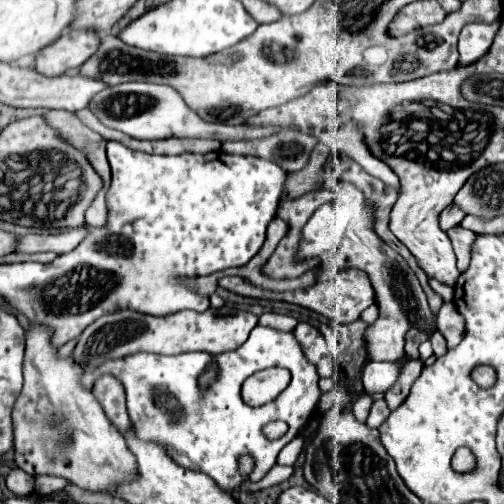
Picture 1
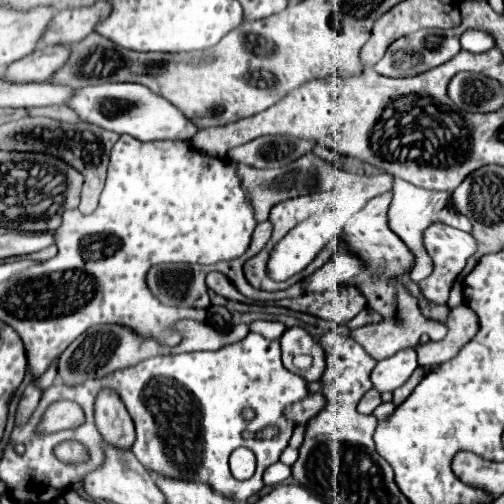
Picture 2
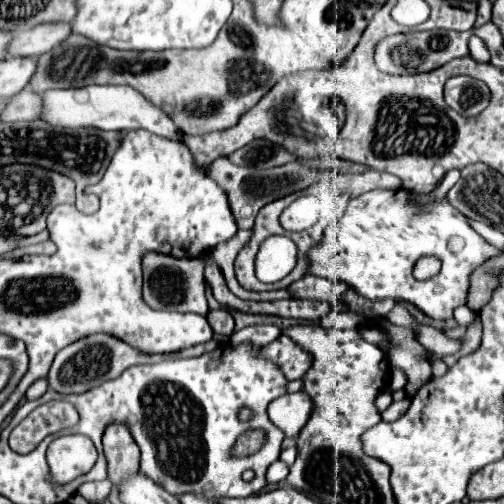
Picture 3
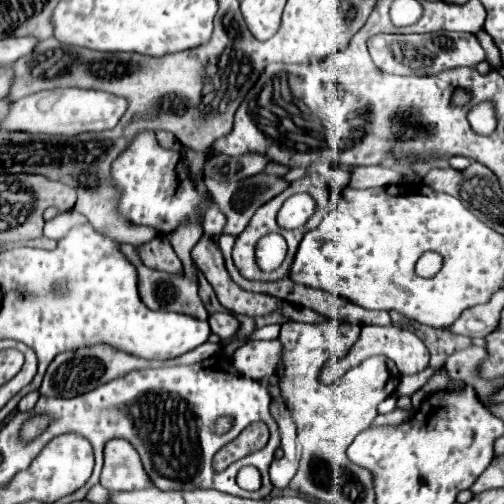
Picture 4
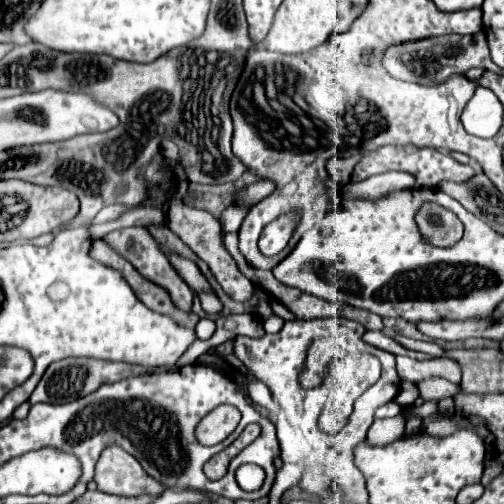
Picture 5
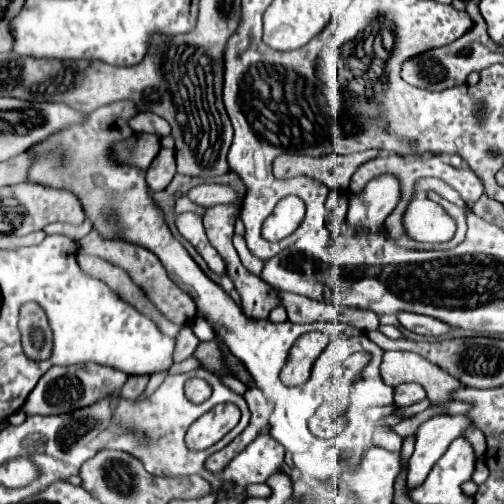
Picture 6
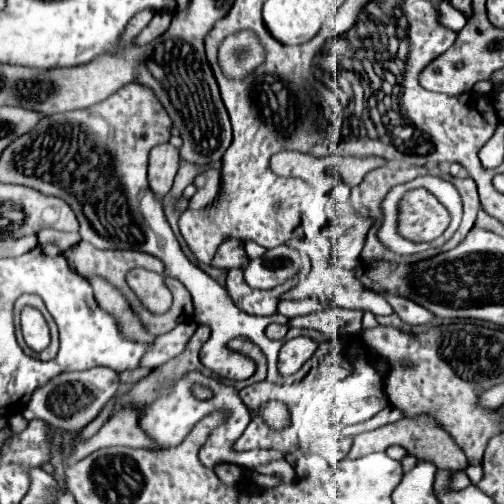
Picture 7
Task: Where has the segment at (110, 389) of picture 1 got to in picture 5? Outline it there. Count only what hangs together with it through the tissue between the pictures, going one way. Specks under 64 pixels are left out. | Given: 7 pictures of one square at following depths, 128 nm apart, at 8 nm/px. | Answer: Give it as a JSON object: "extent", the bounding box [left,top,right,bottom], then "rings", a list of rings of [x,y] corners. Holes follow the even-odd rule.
{"extent":[94,446,166,496],"rings":[[[108,446],[100,454],[100,460],[96,464],[94,482],[98,484],[98,490],[118,496],[138,496],[138,494],[158,494],[166,488],[152,480],[140,462],[128,454],[120,446]]]}

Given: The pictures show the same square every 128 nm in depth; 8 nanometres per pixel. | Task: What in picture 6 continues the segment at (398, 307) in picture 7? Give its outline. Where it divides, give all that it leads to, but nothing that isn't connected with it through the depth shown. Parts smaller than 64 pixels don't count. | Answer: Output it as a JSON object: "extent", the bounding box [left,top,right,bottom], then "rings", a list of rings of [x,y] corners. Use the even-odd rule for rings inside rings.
{"extent":[398,312,452,336],"rings":[[[400,312],[398,320],[404,328],[416,332],[416,334],[424,334],[424,336],[444,336],[452,330],[452,326],[448,326],[446,322],[440,322],[436,318],[430,316],[422,316],[422,314],[410,314],[410,312]]]}

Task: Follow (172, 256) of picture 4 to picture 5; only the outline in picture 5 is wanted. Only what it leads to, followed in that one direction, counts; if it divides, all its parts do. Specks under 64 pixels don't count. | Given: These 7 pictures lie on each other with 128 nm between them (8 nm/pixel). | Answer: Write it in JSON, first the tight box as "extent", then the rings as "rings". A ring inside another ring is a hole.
{"extent":[103,227,194,310],"rings":[[[130,227],[126,230],[118,230],[106,235],[103,240],[112,246],[118,254],[122,254],[126,260],[132,262],[132,266],[148,280],[156,282],[158,286],[166,288],[174,300],[176,306],[180,306],[182,310],[190,310],[192,308],[192,299],[194,292],[188,287],[188,284],[180,278],[180,274],[170,266],[170,260],[166,258],[164,250],[160,248],[160,244],[152,238],[152,234],[146,228]],[[188,288],[188,292],[187,292]]]}

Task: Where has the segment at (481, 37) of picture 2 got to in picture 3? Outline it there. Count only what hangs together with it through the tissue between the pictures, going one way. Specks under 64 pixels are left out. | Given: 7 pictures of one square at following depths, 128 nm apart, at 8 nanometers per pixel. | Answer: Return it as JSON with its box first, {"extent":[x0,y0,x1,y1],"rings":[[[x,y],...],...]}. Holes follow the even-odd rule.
{"extent":[468,36,490,62],"rings":[[[472,36],[472,38],[468,40],[468,48],[470,48],[470,56],[472,56],[474,60],[480,60],[480,62],[488,62],[488,60],[490,60],[490,52],[488,52],[486,44],[484,44],[480,38]]]}

